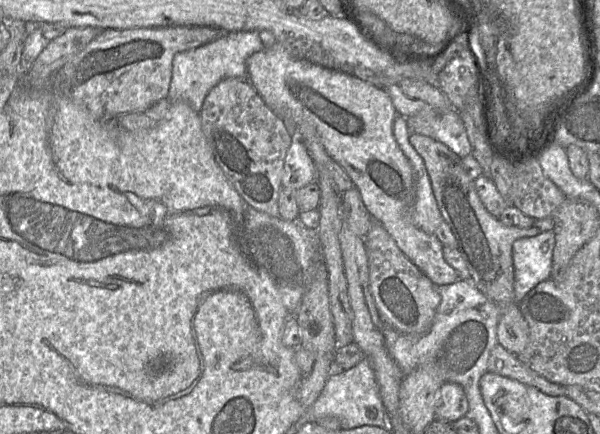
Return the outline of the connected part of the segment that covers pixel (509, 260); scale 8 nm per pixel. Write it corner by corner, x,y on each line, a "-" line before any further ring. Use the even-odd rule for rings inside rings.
416,133
410,134
409,141
424,161
439,210
457,240
457,249
467,263
469,279
501,309
497,326
498,343
509,352
519,355
528,344
529,327
520,311
519,303
514,300
513,243
520,238
536,236
541,231
535,226
505,226
490,214
479,198
474,179
462,164
462,157
448,146

